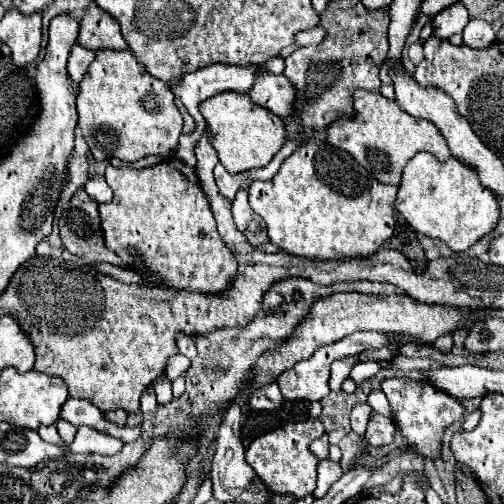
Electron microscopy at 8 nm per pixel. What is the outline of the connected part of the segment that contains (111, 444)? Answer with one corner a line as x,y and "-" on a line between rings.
80,426
74,442
70,444
70,452
98,452
98,454
114,454
124,446
124,442
104,436
96,430
90,430
88,426

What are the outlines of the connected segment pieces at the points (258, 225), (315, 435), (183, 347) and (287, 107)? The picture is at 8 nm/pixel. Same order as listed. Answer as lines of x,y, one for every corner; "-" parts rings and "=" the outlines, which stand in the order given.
240,190
232,202
232,216
238,226
238,230
248,238
248,242
258,248
268,240
266,234
266,222
250,208
248,204
248,192
=
320,420
306,422
288,422
272,432
266,432
250,442
246,448
246,462
254,468
254,472
272,488
276,494
294,494
302,498
312,494
316,488
316,466
318,458
310,452
310,444
324,434
324,426
=
180,334
180,338
176,338
178,342
178,350
188,356
190,360
196,356
196,346
194,346
194,338
192,336
186,336
186,334
=
284,74
260,76
248,94
256,104
268,108
280,118
288,118
288,114
292,114
292,104
296,100
296,88

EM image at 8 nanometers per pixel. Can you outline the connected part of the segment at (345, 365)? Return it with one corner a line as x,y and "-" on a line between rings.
344,358
344,360
336,360
336,362
332,364
330,382
328,382
332,392
340,392
340,390
342,390
342,382
344,382
344,378
348,378
348,374
350,374
350,370
354,368
356,362
358,362
356,358

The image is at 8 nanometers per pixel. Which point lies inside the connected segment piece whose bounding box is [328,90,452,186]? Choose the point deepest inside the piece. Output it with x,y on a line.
381,137

